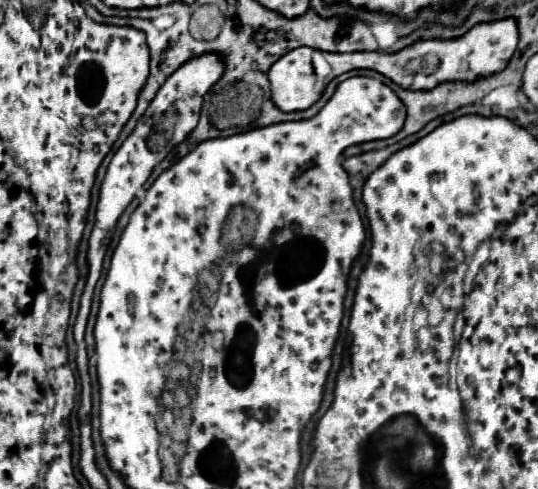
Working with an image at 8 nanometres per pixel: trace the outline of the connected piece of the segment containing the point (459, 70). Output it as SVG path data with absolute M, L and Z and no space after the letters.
M514 18L494 20L494 22L480 22L470 28L464 36L450 38L450 40L416 40L414 44L388 54L388 52L352 52L352 54L332 54L324 52L324 58L332 66L332 76L342 72L350 72L354 68L372 68L380 74L388 76L392 82L400 84L402 88L412 90L430 90L440 82L446 80L466 80L472 82L478 76L496 74L506 68L510 56L514 54L518 44L518 26Z

